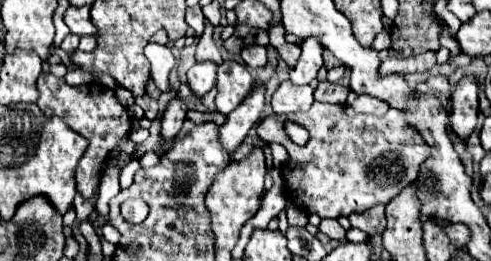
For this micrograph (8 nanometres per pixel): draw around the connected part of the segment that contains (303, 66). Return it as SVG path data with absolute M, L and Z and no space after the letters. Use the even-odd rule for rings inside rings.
M305 39L303 45L301 45L301 57L299 57L299 63L295 65L295 69L291 69L291 81L295 85L309 85L319 69L323 67L323 45L321 41L315 41L315 39Z

